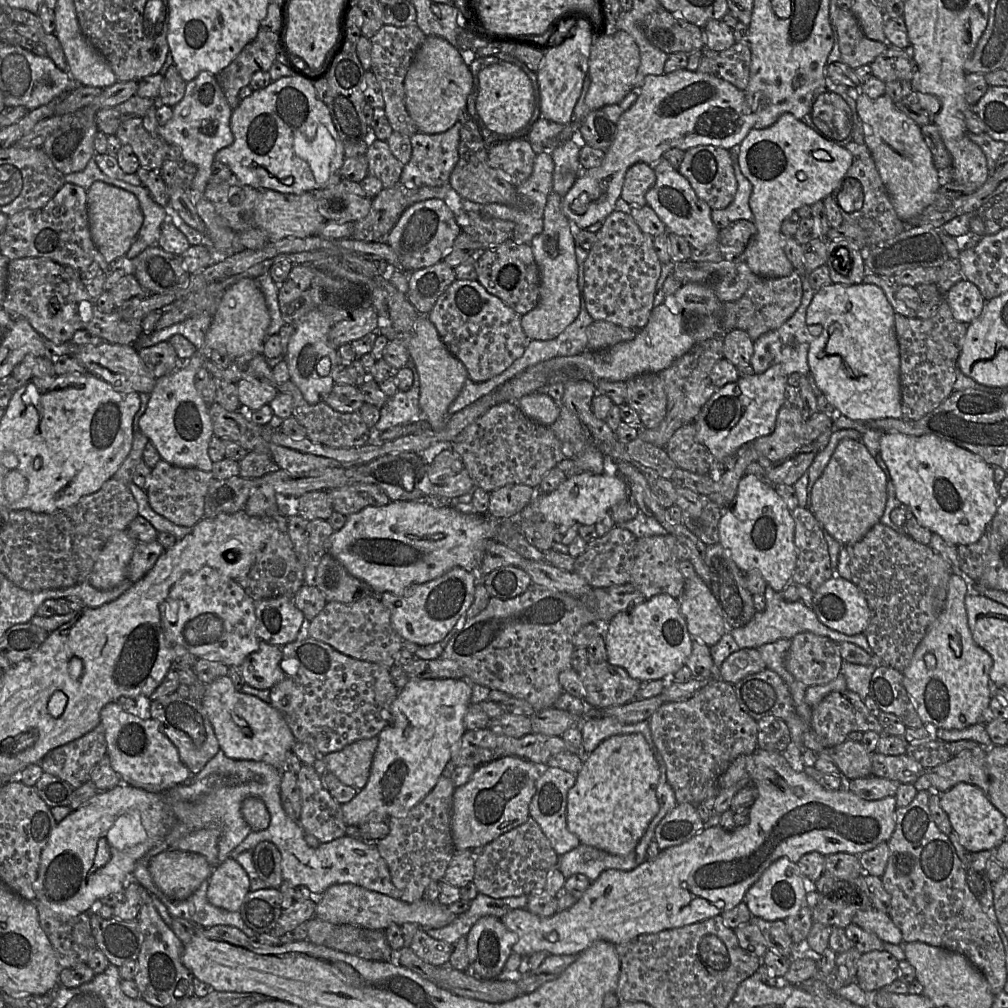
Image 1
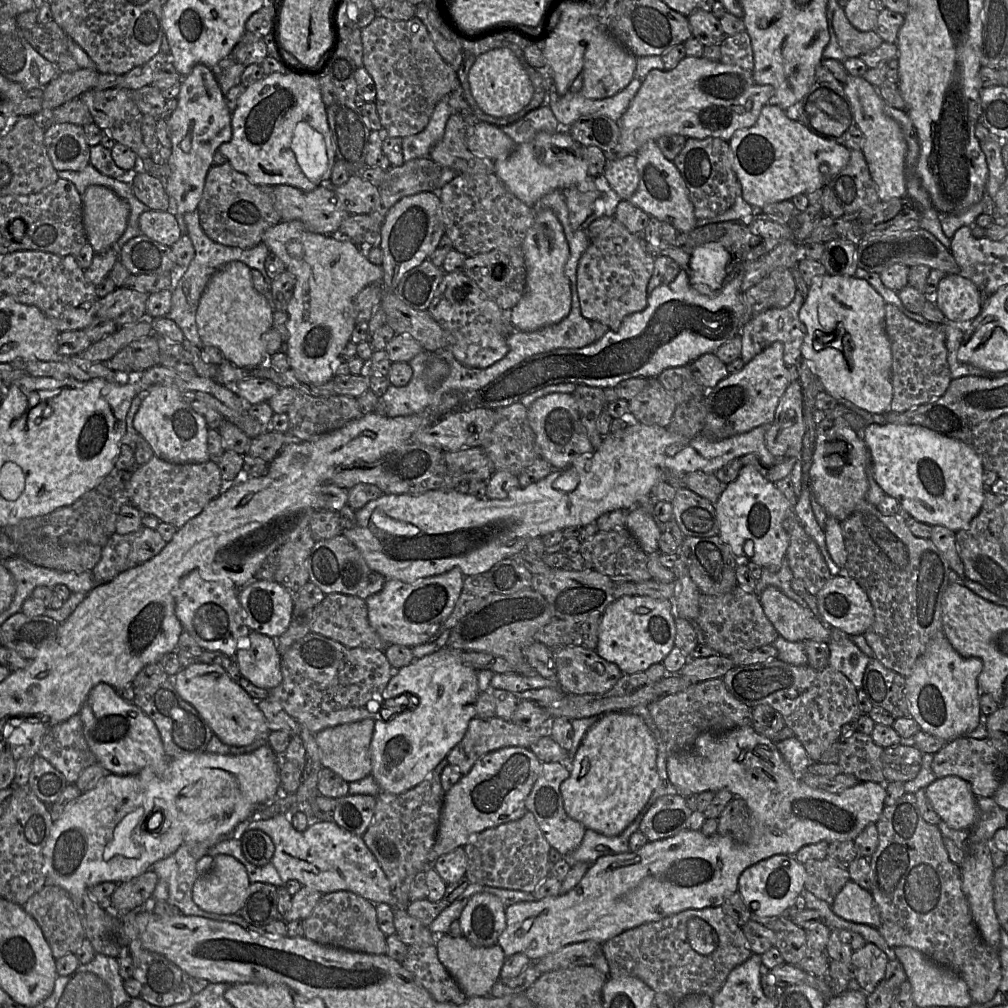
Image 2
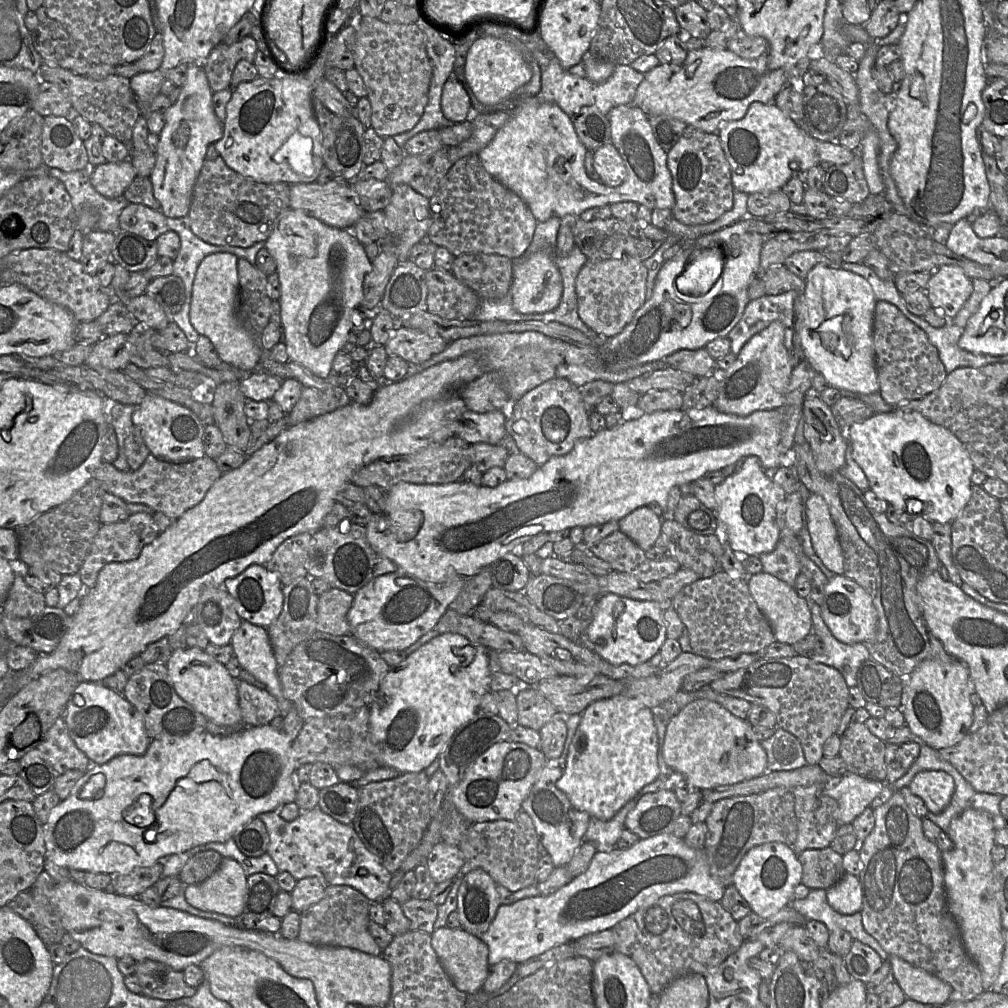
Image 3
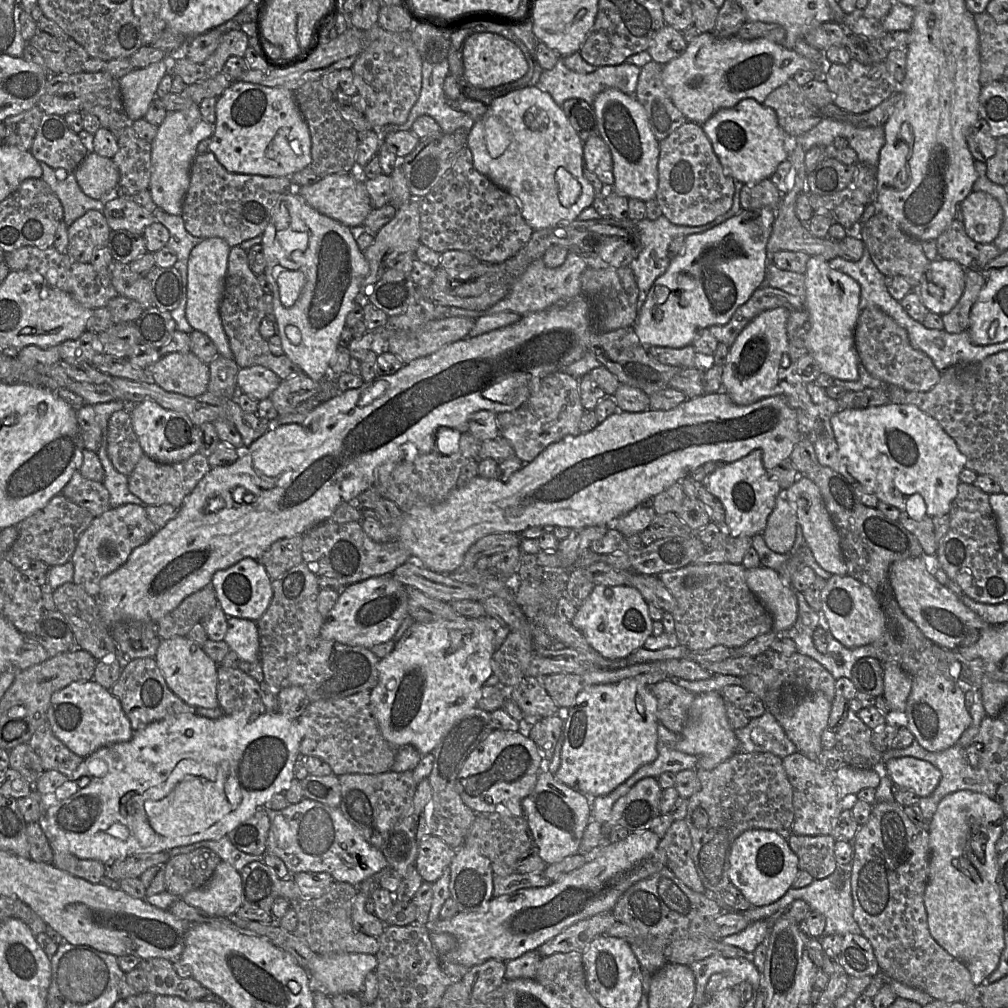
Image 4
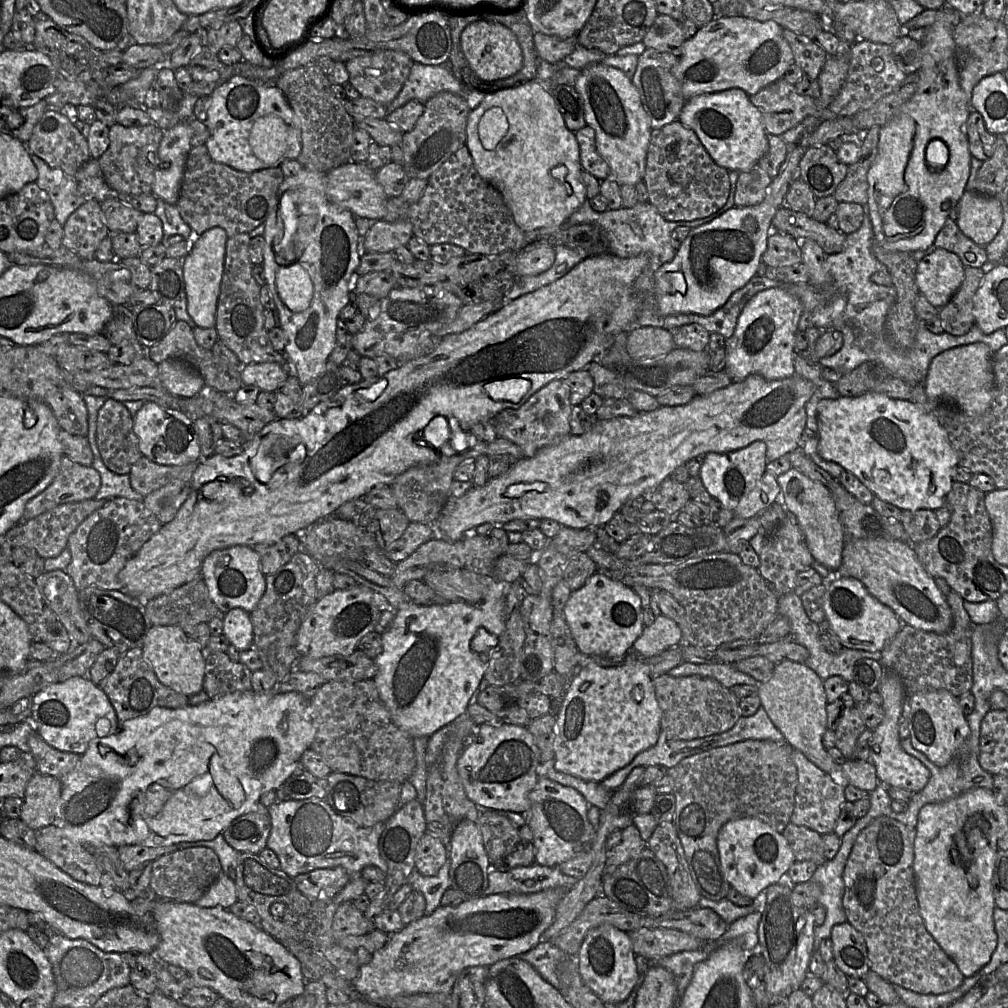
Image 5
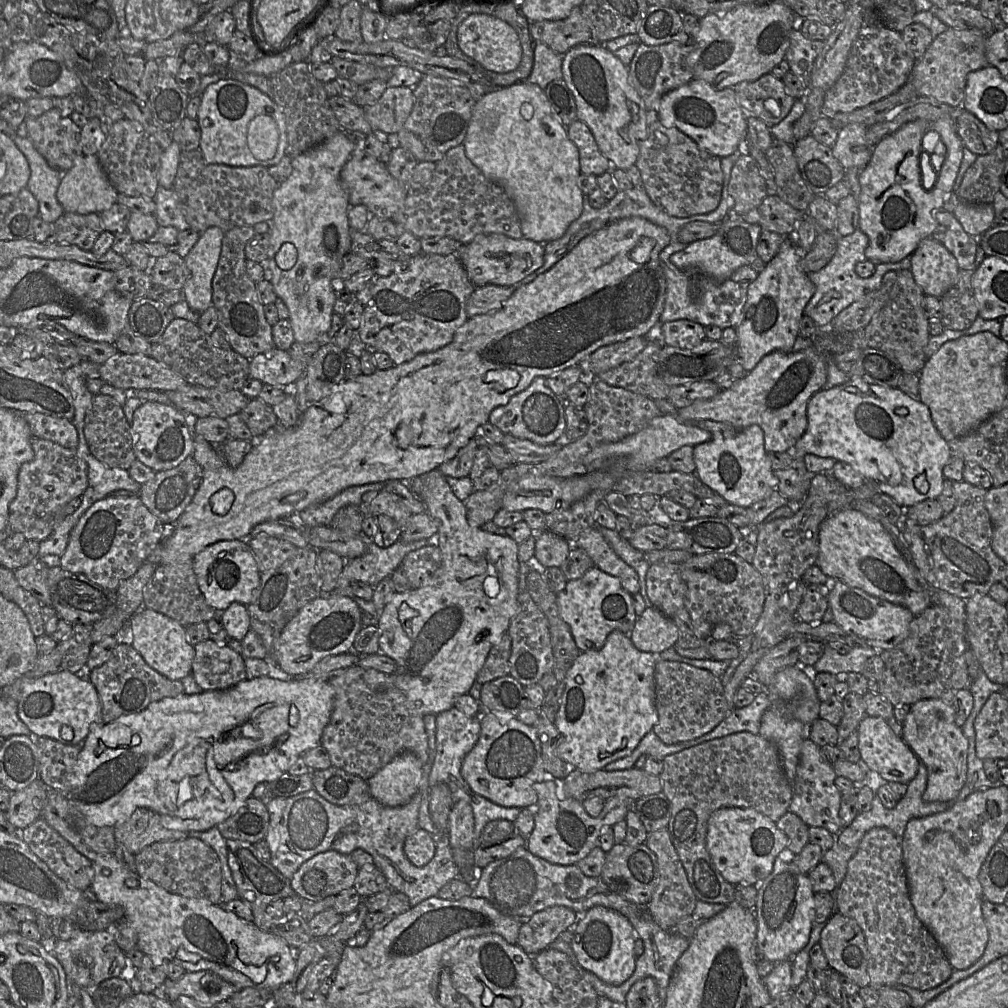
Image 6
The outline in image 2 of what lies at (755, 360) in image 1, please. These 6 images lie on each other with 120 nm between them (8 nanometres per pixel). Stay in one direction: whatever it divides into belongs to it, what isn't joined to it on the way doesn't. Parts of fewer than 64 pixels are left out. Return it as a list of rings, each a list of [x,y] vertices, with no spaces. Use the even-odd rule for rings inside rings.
[[[797,290],[795,297],[788,306],[784,308],[770,307],[744,323],[740,331],[742,339],[740,359],[747,363],[769,345],[779,341],[784,346],[783,357],[785,365],[788,367],[798,364],[802,359],[801,345],[806,332],[805,325],[799,319],[799,311],[805,298],[806,296],[800,290]]]

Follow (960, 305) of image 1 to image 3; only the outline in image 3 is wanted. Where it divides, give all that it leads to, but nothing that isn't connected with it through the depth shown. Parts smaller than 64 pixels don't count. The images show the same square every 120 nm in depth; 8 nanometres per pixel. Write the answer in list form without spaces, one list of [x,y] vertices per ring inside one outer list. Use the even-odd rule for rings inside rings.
[[[941,265],[928,281],[926,295],[931,306],[953,319],[973,292],[973,281],[955,265]]]

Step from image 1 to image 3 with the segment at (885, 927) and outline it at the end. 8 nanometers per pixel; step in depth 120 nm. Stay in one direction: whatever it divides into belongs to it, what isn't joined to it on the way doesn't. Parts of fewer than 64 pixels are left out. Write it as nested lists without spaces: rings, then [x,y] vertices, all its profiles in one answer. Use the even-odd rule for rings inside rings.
[[[845,873],[844,876],[827,890],[829,905],[838,913],[852,915],[862,907],[862,888],[859,878]]]

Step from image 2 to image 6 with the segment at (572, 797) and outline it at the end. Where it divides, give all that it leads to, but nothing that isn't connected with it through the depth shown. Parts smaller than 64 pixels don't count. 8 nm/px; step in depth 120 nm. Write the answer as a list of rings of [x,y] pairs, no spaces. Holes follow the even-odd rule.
[[[618,630],[608,635],[600,650],[581,652],[566,674],[565,689],[554,722],[559,731],[557,756],[570,768],[589,773],[604,769],[607,764],[629,756],[658,721],[655,667],[659,660],[659,655],[638,650],[630,636]]]

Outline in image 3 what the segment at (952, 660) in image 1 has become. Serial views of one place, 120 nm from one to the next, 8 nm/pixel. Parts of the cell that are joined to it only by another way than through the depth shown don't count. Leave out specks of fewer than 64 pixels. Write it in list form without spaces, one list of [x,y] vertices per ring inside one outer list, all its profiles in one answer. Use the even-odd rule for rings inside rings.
[[[927,659],[905,678],[899,709],[910,731],[924,744],[938,751],[959,743],[969,733],[973,723],[974,706],[970,695],[974,690],[968,666],[959,660],[943,662]]]

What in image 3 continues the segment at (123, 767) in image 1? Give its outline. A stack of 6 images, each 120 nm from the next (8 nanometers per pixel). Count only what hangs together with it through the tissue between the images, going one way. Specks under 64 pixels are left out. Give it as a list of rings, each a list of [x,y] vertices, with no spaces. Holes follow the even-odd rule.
[[[81,681],[68,700],[63,714],[69,733],[77,747],[97,764],[123,755],[143,755],[151,742],[142,715],[123,696],[102,682]]]

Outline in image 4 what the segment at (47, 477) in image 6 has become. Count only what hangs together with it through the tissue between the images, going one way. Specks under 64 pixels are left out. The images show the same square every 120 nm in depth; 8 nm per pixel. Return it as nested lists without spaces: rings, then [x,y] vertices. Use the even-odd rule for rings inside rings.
[[[77,470],[63,488],[61,495],[98,517],[110,510],[110,496],[102,482],[86,479]]]

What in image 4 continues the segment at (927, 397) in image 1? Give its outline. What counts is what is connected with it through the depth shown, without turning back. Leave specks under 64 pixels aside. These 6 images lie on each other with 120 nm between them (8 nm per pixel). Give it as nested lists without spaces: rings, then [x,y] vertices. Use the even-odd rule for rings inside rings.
[[[876,307],[861,311],[854,330],[855,349],[869,374],[885,385],[906,391],[927,392],[940,380],[940,372],[930,357],[912,347],[907,331]]]

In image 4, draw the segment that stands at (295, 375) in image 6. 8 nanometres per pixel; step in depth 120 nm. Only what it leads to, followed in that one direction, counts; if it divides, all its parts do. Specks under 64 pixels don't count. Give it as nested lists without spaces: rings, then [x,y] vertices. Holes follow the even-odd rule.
[[[259,365],[240,368],[237,374],[238,392],[258,401],[268,398],[280,382],[273,371]]]

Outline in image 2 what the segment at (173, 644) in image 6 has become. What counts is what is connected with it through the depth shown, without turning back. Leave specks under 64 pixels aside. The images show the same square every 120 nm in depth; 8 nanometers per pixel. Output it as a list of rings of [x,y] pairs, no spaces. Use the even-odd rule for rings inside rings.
[[[196,662],[183,668],[172,677],[180,696],[189,702],[210,726],[214,734],[225,744],[230,746],[247,746],[256,741],[268,741],[270,729],[262,711],[253,699],[237,682],[235,682],[227,671],[218,664],[205,664]]]

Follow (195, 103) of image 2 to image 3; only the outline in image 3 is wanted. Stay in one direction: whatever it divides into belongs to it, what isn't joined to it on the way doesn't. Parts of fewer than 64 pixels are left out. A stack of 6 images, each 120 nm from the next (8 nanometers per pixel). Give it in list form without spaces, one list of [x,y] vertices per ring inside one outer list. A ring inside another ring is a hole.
[[[190,64],[178,101],[164,113],[166,122],[159,134],[156,162],[150,179],[154,197],[160,203],[161,211],[166,217],[188,216],[193,189],[206,160],[207,148],[223,137],[223,122],[214,112],[213,93],[204,67],[200,64]]]

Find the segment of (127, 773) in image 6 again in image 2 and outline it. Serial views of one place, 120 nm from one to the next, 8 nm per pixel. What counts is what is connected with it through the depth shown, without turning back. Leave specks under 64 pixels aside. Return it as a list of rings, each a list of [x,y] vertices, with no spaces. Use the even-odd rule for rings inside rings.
[[[263,744],[252,752],[237,755],[212,754],[205,751],[200,754],[185,755],[182,758],[171,758],[169,759],[168,768],[163,772],[141,771],[137,774],[131,775],[108,773],[98,781],[94,788],[82,792],[73,804],[70,805],[63,814],[53,822],[51,831],[45,846],[43,847],[46,884],[56,885],[71,895],[82,895],[84,892],[88,892],[88,889],[92,886],[102,882],[126,882],[144,873],[148,869],[151,869],[151,866],[154,863],[170,856],[181,845],[187,842],[201,842],[211,837],[222,837],[231,833],[238,824],[249,818],[257,807],[272,799],[277,794],[280,787],[280,764],[278,763],[278,756],[269,744]],[[153,811],[162,812],[162,831],[157,832],[158,834],[153,831],[149,832],[144,826],[147,817]]]

